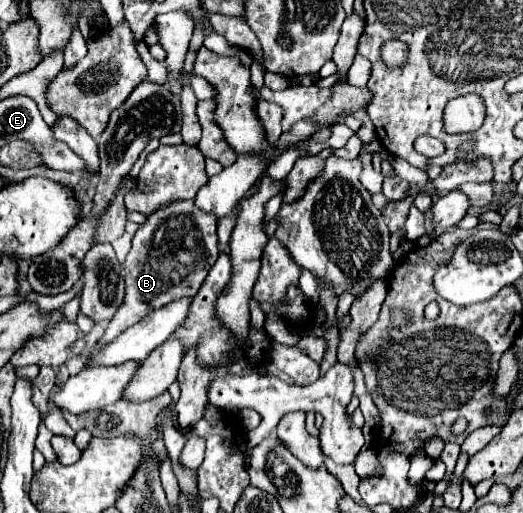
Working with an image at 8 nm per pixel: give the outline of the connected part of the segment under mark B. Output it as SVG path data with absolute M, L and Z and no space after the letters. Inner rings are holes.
M194 201L170 203L170 207L150 215L134 235L132 249L126 257L126 303L122 303L118 315L114 315L114 319L108 323L106 335L100 343L106 343L106 339L114 339L114 335L120 335L134 323L142 321L150 311L164 307L174 299L194 297L220 255L216 227L218 215L198 209ZM190 241L198 241L196 247L190 247ZM162 251L172 253L162 255Z

